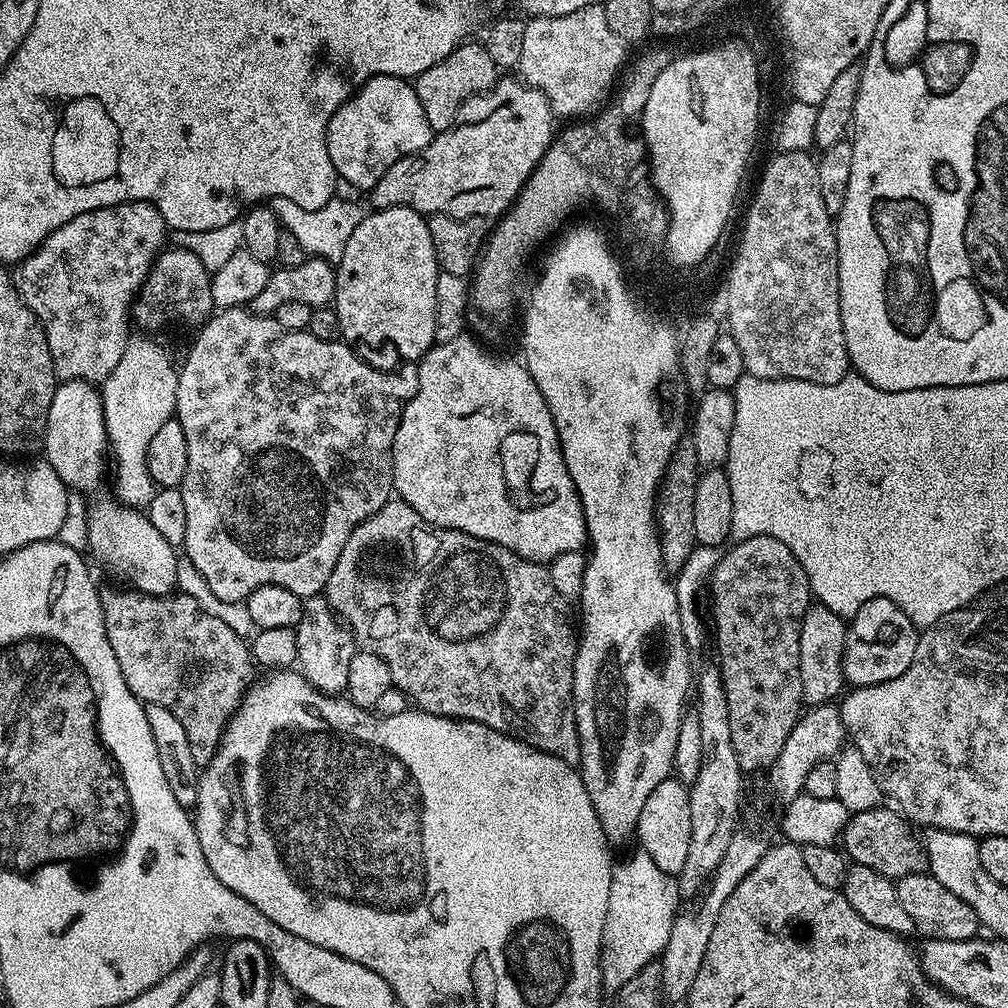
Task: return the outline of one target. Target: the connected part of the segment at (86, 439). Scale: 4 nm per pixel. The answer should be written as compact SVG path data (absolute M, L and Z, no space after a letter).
M84 380L57 383L50 414L46 414L43 459L58 472L69 490L96 492L110 472L109 443L104 421L104 398Z

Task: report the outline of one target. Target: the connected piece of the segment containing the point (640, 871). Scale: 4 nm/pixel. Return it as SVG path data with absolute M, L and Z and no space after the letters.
M635 852L629 860L621 864L619 861L612 869L606 926L602 926L600 974L605 989L612 994L626 986L642 966L653 963L663 953L682 904L677 877L664 873L648 853Z

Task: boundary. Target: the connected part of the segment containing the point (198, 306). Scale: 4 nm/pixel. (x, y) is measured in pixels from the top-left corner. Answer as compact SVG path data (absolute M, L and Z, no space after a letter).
M168 246L157 256L152 268L148 272L144 285L140 288L139 294L136 296L136 302L132 305L131 319L140 328L145 328L145 333L156 334L152 332L160 332L163 328L168 328L174 322L184 322L199 326L207 320L215 309L213 302L211 273L200 262L200 258L192 251L179 246Z

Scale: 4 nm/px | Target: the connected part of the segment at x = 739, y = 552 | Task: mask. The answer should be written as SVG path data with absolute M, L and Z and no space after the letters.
M751 536L745 540L735 541L723 553L721 561L718 562L718 566L712 572L710 590L711 588L712 624L716 627L716 656L720 659L718 667L722 678L722 686L726 692L726 707L730 710L730 742L734 742L734 754L738 754L741 769L745 773L751 774L751 772L758 771L759 768L761 770L767 769L775 762L786 742L786 738L790 738L790 730L794 730L794 726L802 715L804 695L802 694L802 674L798 670L798 634L802 626L802 618L808 607L813 603L814 597L812 588L808 585L806 570L802 570L798 558L794 558L790 546L786 546L786 542L778 542L778 538L773 536Z

